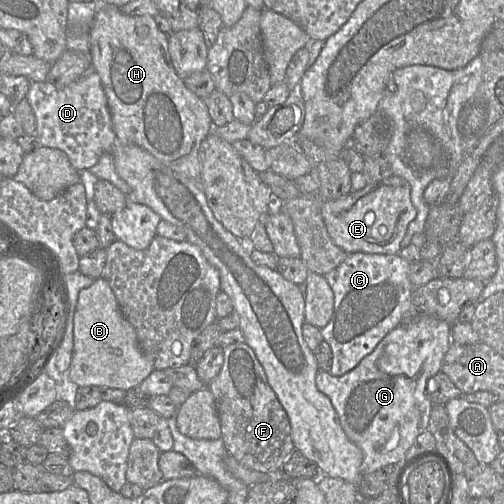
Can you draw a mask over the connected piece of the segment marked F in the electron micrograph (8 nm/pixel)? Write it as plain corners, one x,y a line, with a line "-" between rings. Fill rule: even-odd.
243,343
223,348
224,362
208,388
214,396
221,425
221,439
229,454
245,467
278,473
295,449
288,415
270,387
253,349

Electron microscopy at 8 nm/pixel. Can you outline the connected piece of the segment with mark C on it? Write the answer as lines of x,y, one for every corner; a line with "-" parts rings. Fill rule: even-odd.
355,252
348,254
337,268
324,275
334,293
332,318
324,328
320,329
322,337
332,350
331,375
342,376
354,369
391,330
402,322
415,290
409,279
410,266
411,264
399,253
385,255

